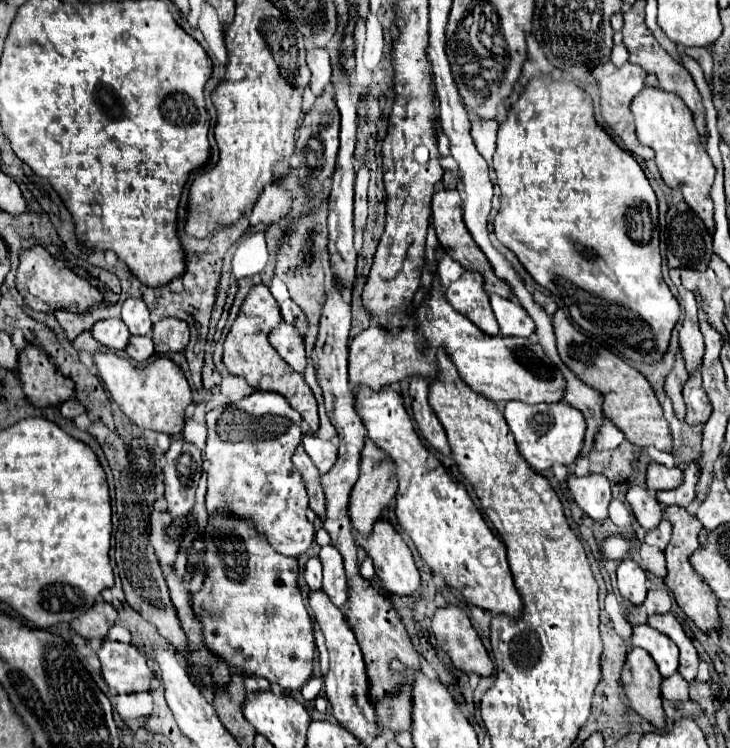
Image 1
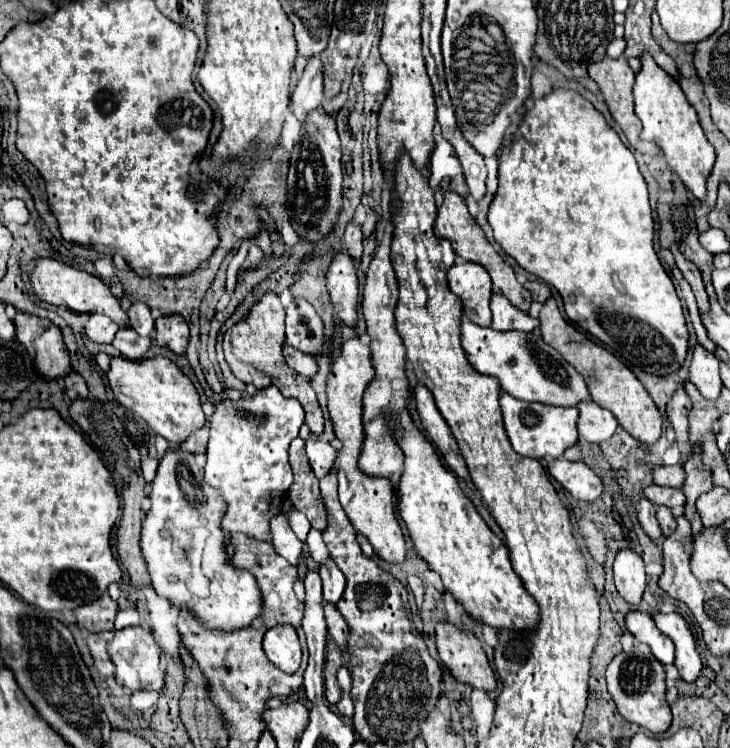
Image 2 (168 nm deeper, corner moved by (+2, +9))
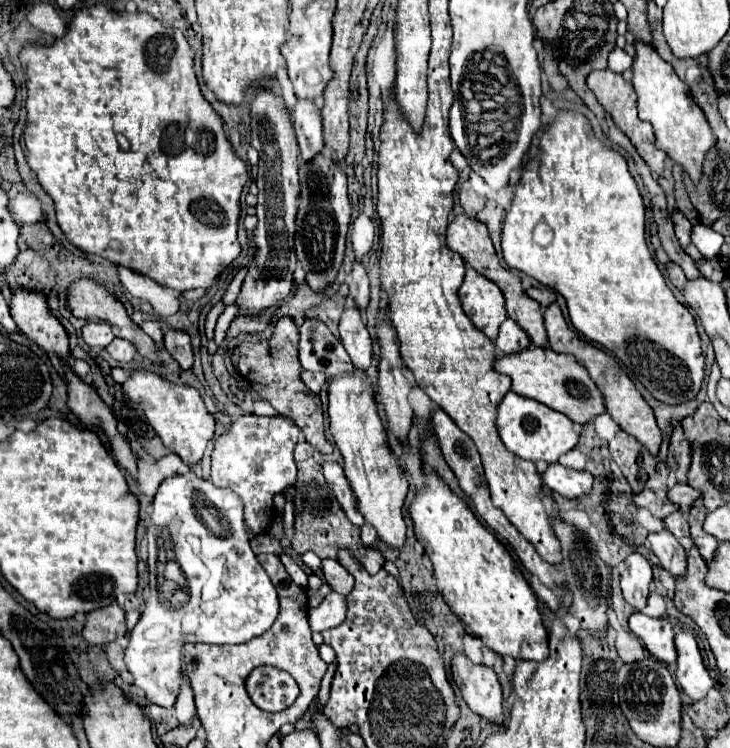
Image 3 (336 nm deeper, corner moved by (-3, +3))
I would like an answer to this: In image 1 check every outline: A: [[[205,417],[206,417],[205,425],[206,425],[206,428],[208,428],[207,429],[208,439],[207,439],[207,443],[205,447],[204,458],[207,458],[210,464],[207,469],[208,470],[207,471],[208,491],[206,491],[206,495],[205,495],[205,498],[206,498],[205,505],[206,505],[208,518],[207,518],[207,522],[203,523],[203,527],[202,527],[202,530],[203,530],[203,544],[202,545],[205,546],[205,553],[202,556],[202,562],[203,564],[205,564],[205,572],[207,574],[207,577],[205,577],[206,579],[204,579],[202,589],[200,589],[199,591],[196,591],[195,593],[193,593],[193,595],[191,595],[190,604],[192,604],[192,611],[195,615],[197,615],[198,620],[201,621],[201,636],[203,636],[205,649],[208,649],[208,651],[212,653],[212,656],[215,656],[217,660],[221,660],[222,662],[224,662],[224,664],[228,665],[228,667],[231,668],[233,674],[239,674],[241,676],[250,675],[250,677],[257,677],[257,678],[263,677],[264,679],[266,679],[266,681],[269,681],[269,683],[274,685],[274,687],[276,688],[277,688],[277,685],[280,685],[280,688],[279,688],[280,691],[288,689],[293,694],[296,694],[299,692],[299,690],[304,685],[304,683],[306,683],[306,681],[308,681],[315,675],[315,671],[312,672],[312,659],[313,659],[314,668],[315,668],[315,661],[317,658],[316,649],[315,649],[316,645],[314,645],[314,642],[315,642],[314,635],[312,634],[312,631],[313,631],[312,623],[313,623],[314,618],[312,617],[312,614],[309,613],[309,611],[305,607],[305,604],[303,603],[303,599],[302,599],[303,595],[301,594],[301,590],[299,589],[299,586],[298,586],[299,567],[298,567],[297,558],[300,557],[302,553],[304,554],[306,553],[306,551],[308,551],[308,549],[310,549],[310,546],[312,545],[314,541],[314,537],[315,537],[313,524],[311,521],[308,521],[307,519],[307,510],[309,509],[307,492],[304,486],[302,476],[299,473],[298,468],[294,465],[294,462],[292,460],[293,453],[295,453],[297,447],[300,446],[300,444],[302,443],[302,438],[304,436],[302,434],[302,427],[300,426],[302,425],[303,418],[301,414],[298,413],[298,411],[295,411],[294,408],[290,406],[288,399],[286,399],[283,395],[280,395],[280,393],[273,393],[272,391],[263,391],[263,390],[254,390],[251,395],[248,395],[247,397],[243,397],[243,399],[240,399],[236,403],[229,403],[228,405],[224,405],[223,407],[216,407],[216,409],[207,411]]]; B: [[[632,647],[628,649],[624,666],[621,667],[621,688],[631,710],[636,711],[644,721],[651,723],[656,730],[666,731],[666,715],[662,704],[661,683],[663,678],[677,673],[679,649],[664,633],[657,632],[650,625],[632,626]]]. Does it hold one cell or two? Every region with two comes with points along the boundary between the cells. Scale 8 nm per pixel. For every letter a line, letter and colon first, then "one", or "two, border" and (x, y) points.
A: two, border (208, 517), (224, 513), (236, 519), (249, 520), (277, 552), (296, 558)
B: two, border (632, 647), (641, 647), (653, 659), (662, 678)

